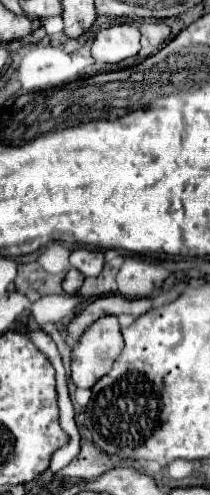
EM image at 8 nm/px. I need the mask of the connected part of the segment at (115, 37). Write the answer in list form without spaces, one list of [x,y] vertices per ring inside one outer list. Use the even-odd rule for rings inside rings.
[[[113,26],[101,30],[91,46],[91,56],[97,62],[115,64],[125,58],[131,58],[139,52],[139,34],[133,34],[129,26]]]

